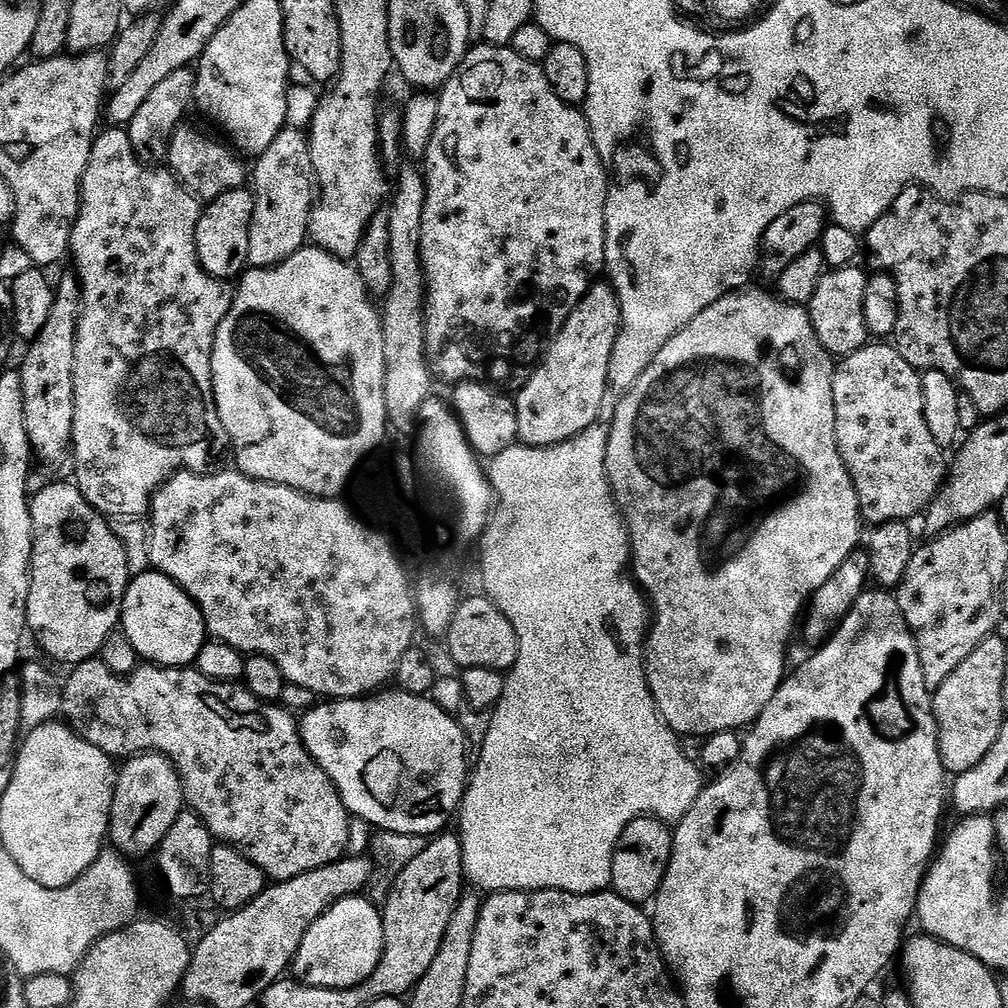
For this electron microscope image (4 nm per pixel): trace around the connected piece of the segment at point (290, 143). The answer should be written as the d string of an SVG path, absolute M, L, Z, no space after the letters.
M284 127L266 146L266 150L261 156L254 160L254 214L250 222L250 250L248 251L248 264L252 268L273 268L276 264L286 262L297 252L299 248L305 247L309 239L308 223L312 217L312 209L318 199L318 181L314 170L314 158L310 156L310 146L308 145L308 132L298 129Z

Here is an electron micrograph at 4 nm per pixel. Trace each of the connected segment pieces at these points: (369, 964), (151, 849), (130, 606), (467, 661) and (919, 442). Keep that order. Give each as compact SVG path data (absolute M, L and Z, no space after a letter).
M358 895L338 901L306 930L294 961L295 975L303 983L339 990L352 988L374 974L384 953L384 918L377 905L375 908L364 899L363 895Z
M157 752L133 756L125 759L123 764L116 777L114 802L108 823L110 844L125 858L151 857L159 849L162 838L170 834L170 826L174 826L181 812L185 811L184 791L174 765Z
M149 570L132 576L122 602L120 624L137 657L161 668L186 668L195 665L198 654L206 642L208 631L202 610L166 574Z
M483 594L461 599L458 610L450 622L446 637L448 656L457 664L457 669L477 668L478 670L498 670L507 673L518 658L518 635L514 626L498 606Z
M870 342L862 350L843 357L835 369L836 441L842 462L856 487L861 517L872 526L919 517L946 483L946 452L934 442L930 426L926 426L921 373L888 342Z

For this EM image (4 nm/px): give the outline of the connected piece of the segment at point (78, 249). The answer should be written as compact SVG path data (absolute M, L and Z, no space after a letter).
M108 126L108 129L101 131L97 135L96 140L92 143L90 150L90 162L86 166L86 174L82 178L82 190L80 191L80 213L76 219L76 225L72 231L72 247L70 249L70 260L76 263L74 269L75 275L80 281L80 294L82 303L80 306L80 321L78 322L78 334L76 335L76 345L74 346L74 430L72 431L71 451L76 452L76 477L74 483L79 488L80 493L86 498L86 502L90 502L90 506L94 506L96 511L105 518L144 518L149 515L152 507L152 496L157 490L163 486L165 480L168 480L178 472L202 472L209 473L217 471L221 467L220 459L227 453L230 448L230 437L226 434L226 426L222 426L222 418L218 418L218 406L216 405L216 395L212 389L212 347L214 346L214 338L218 326L222 324L222 318L226 318L226 314L232 305L234 295L233 289L229 287L223 280L215 280L210 273L200 264L198 258L198 250L196 249L196 231L198 230L198 222L202 211L201 201L185 188L171 171L164 166L149 166L141 164L139 158L134 154L132 143L128 137L127 131L120 126Z

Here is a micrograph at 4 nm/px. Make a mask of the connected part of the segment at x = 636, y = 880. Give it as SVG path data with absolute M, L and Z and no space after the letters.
M639 816L622 834L612 859L611 891L626 902L644 906L655 901L672 861L673 829L654 816Z

